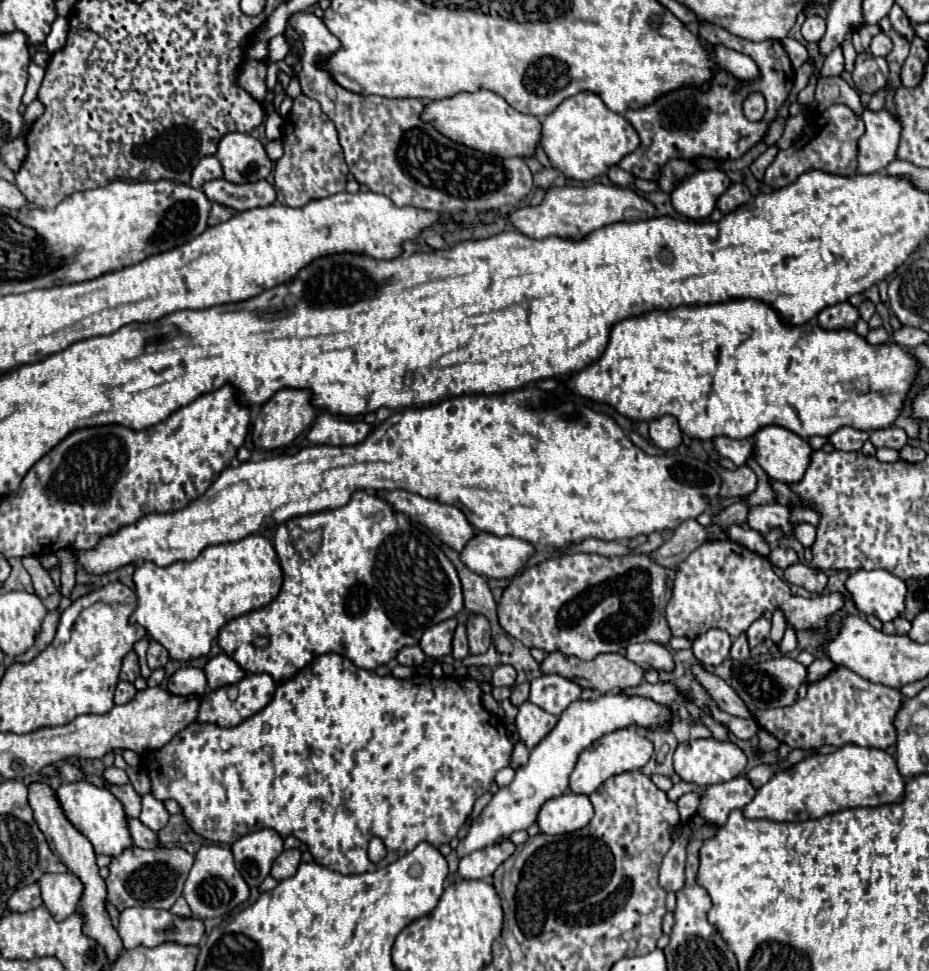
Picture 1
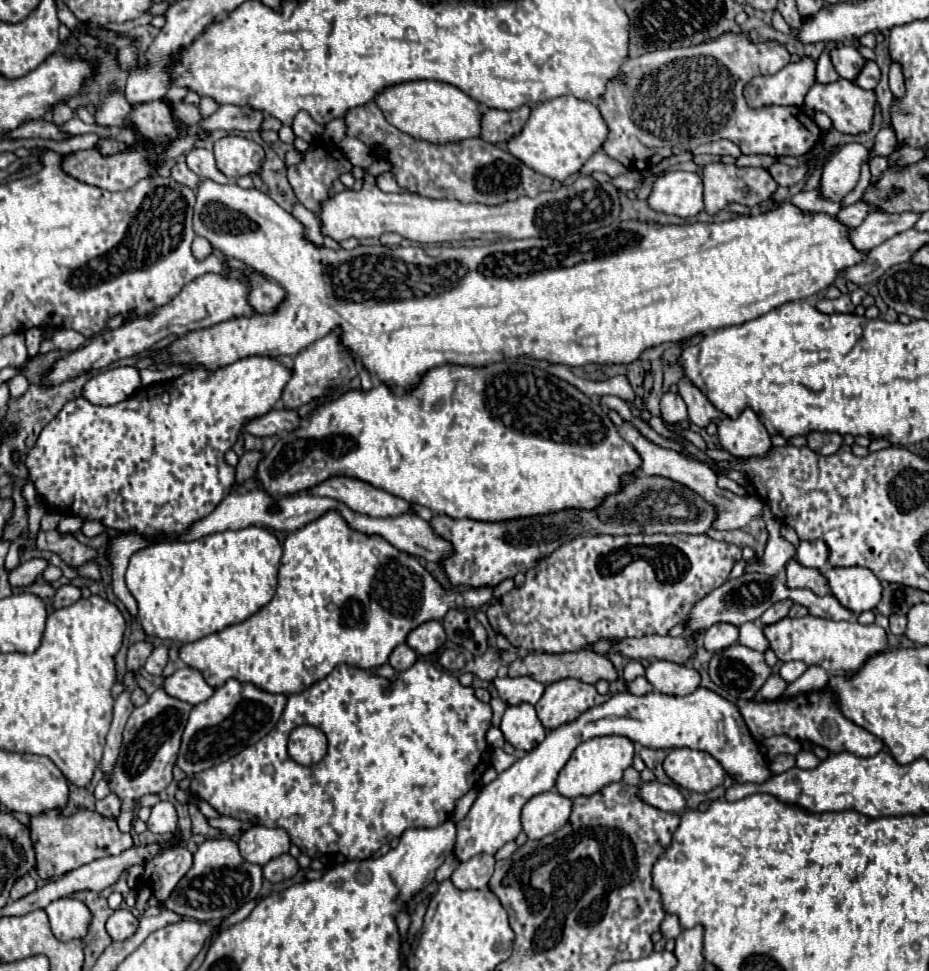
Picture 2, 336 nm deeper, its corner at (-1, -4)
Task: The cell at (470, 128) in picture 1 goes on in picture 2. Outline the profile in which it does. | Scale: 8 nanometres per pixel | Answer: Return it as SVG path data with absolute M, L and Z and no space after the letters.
M405 81L385 87L377 93L375 103L383 111L385 119L399 131L425 139L429 143L449 143L477 137L481 133L479 103L475 103L461 89L441 81Z

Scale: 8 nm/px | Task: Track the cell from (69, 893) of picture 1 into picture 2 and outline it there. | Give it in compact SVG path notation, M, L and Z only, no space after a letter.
M63 897L53 901L45 913L49 915L51 931L59 941L83 939L91 925L91 911L85 903L73 897Z

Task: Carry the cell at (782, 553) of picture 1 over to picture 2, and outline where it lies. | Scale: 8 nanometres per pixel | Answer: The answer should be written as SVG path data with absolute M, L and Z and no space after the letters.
M801 541L797 547L797 561L805 567L823 569L829 559L829 549L825 549L825 541Z

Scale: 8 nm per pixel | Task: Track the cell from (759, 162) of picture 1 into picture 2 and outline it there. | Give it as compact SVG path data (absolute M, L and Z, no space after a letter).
M715 141L715 143L709 143L709 145L699 145L695 151L691 151L693 155L697 153L713 153L713 155L733 155L733 157L739 157L741 151L739 147L733 143L733 141Z

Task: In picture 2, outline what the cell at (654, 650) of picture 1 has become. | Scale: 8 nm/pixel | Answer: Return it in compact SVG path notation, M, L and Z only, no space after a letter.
M653 661L645 673L655 691L667 695L689 695L699 687L701 675L689 667L673 661Z

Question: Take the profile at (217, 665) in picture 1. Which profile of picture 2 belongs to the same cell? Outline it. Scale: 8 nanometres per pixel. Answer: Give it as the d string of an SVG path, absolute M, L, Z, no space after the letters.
M181 665L173 675L163 679L163 689L171 697L177 697L189 705L197 705L201 701L207 701L213 695L213 687L209 687L203 679L203 675L197 669L191 669L187 665Z

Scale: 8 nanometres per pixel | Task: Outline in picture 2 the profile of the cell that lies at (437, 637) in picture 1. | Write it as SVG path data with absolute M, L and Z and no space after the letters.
M425 621L407 635L405 643L419 655L431 655L445 643L445 631L439 621Z

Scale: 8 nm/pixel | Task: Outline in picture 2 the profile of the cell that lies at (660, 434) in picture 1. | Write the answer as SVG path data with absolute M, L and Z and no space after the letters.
M667 391L661 399L661 419L667 423L681 423L687 419L687 405L679 393Z

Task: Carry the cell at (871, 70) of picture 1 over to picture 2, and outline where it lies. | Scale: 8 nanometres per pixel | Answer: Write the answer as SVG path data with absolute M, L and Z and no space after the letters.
M839 45L835 49L829 51L831 63L835 67L835 71L839 73L839 77L853 81L857 77L857 73L861 71L861 67L865 65L865 59L861 57L861 53L851 47L851 45Z

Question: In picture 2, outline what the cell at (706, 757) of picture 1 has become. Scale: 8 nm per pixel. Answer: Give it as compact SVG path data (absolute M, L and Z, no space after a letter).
M689 747L671 749L663 761L663 769L675 785L697 793L707 793L725 779L723 767L709 753Z

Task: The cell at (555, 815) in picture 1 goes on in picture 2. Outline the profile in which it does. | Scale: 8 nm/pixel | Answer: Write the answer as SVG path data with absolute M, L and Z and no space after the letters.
M555 789L547 791L547 793L541 793L541 795L535 795L525 803L525 807L521 811L521 827L523 827L523 831L529 839L541 839L549 833L555 833L557 829L561 829L569 821L571 807L573 807L571 799L559 795Z

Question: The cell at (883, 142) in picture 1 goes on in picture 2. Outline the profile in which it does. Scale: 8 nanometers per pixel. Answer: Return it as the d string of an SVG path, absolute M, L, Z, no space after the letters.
M859 143L845 145L837 155L833 155L821 173L819 189L821 197L829 201L841 201L859 181L861 163L867 159L869 149Z

